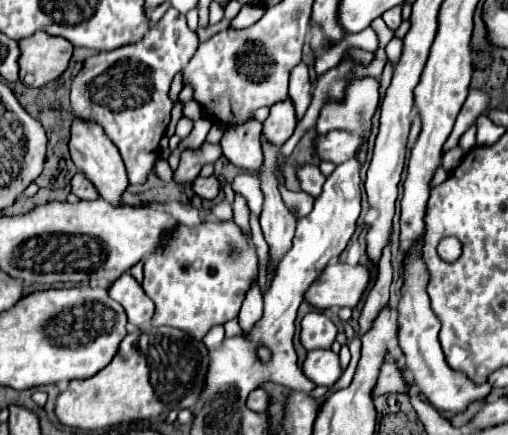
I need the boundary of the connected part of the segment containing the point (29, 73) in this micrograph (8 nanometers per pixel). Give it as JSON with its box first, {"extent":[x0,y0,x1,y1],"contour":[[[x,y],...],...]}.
{"extent":[18,31,72,87],"contour":[[[38,31],[36,35],[18,41],[20,43],[20,81],[28,87],[44,87],[46,83],[58,79],[70,63],[72,45],[66,39],[46,35]]]}

